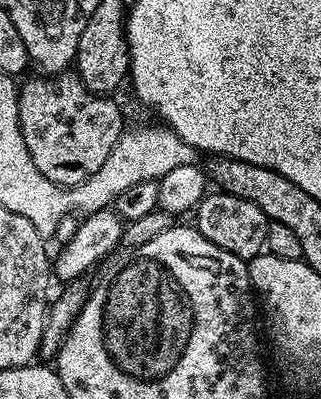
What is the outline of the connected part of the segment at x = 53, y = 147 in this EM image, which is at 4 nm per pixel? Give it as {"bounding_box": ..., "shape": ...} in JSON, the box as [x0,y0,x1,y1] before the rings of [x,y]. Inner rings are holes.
{"bounding_box":[17,74,123,188],"shape":[[[37,74],[34,80],[20,85],[17,105],[19,126],[23,130],[23,142],[27,142],[31,162],[39,166],[39,174],[43,174],[43,178],[55,182],[61,188],[74,188],[92,181],[100,173],[103,162],[107,162],[107,154],[115,150],[115,142],[119,142],[123,131],[120,106],[113,98],[102,98],[87,91],[76,74],[61,74],[56,79]]]}

